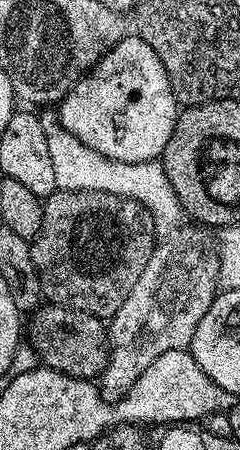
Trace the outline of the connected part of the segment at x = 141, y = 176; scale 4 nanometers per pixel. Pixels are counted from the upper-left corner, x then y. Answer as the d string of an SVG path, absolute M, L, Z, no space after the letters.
M45 116L43 123L50 143L50 159L54 162L54 179L57 189L93 189L122 195L142 203L142 207L150 211L157 226L176 227L181 224L180 200L170 179L164 174L163 164L159 160L133 161L132 163L111 161L109 157L95 153L93 149L76 140L72 133L67 133L55 116Z

